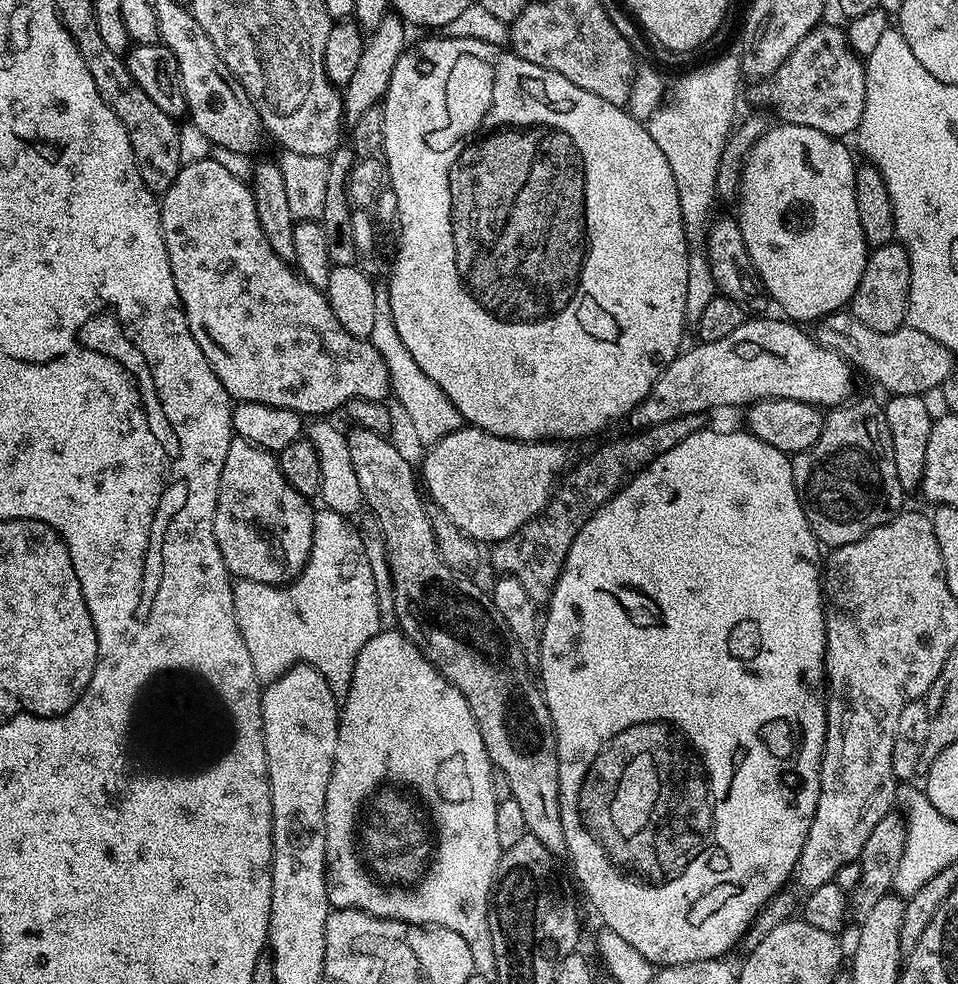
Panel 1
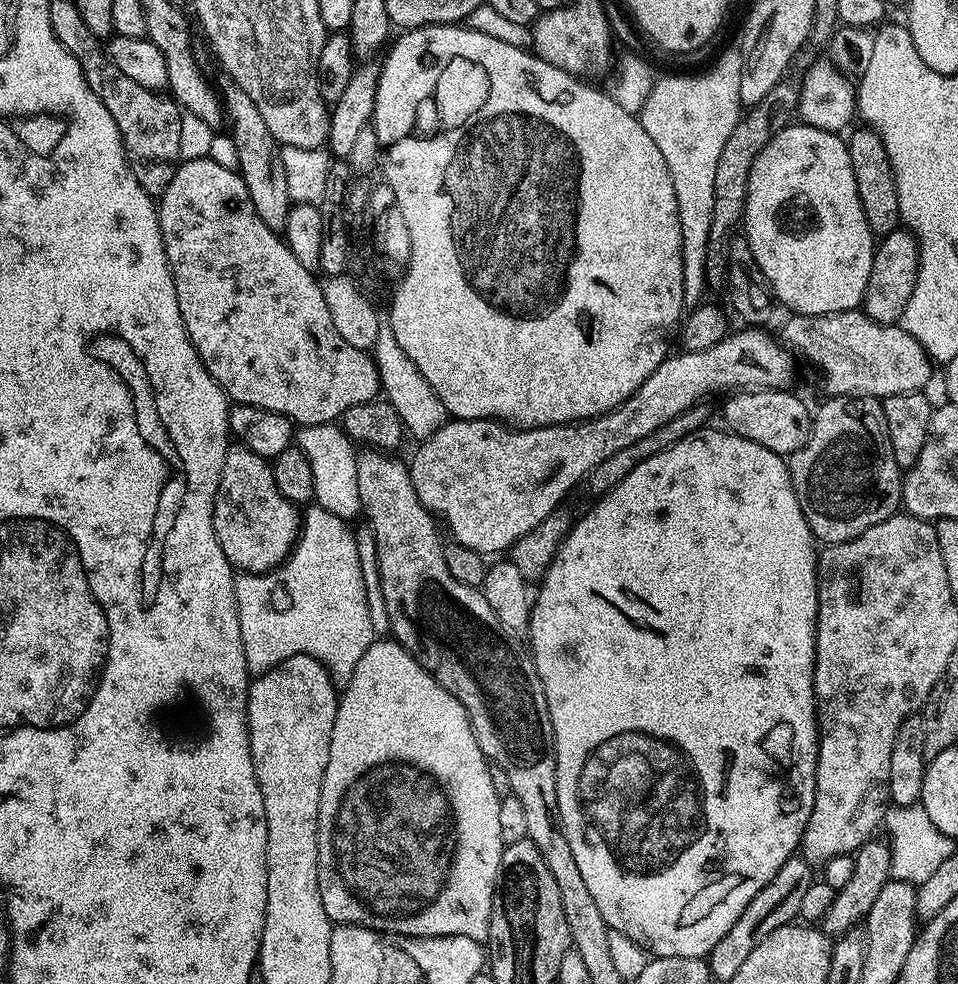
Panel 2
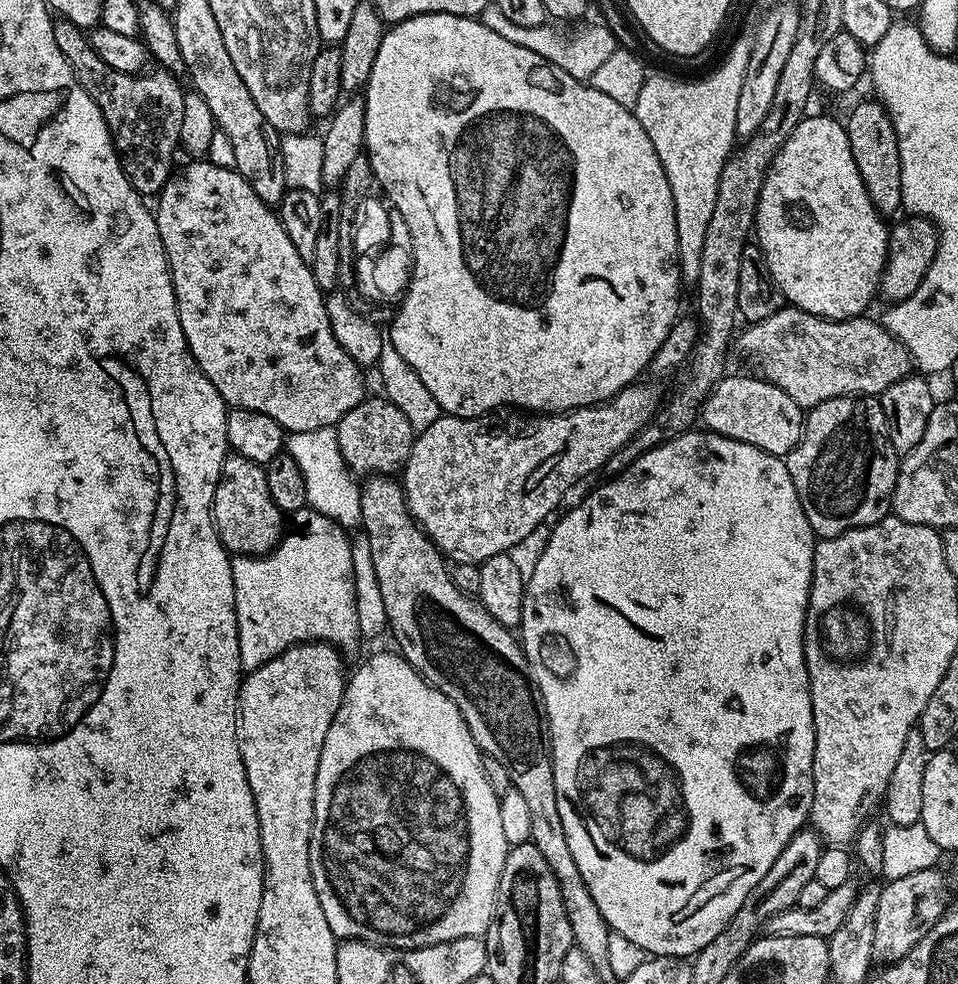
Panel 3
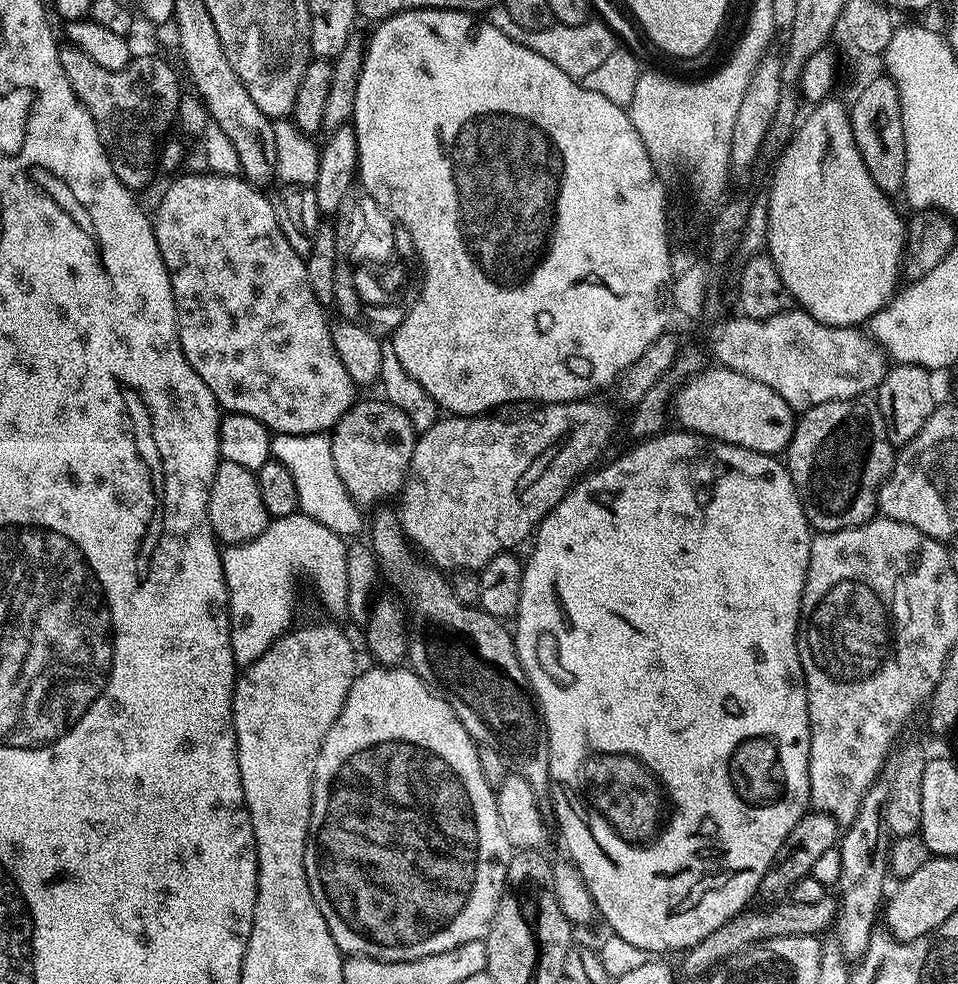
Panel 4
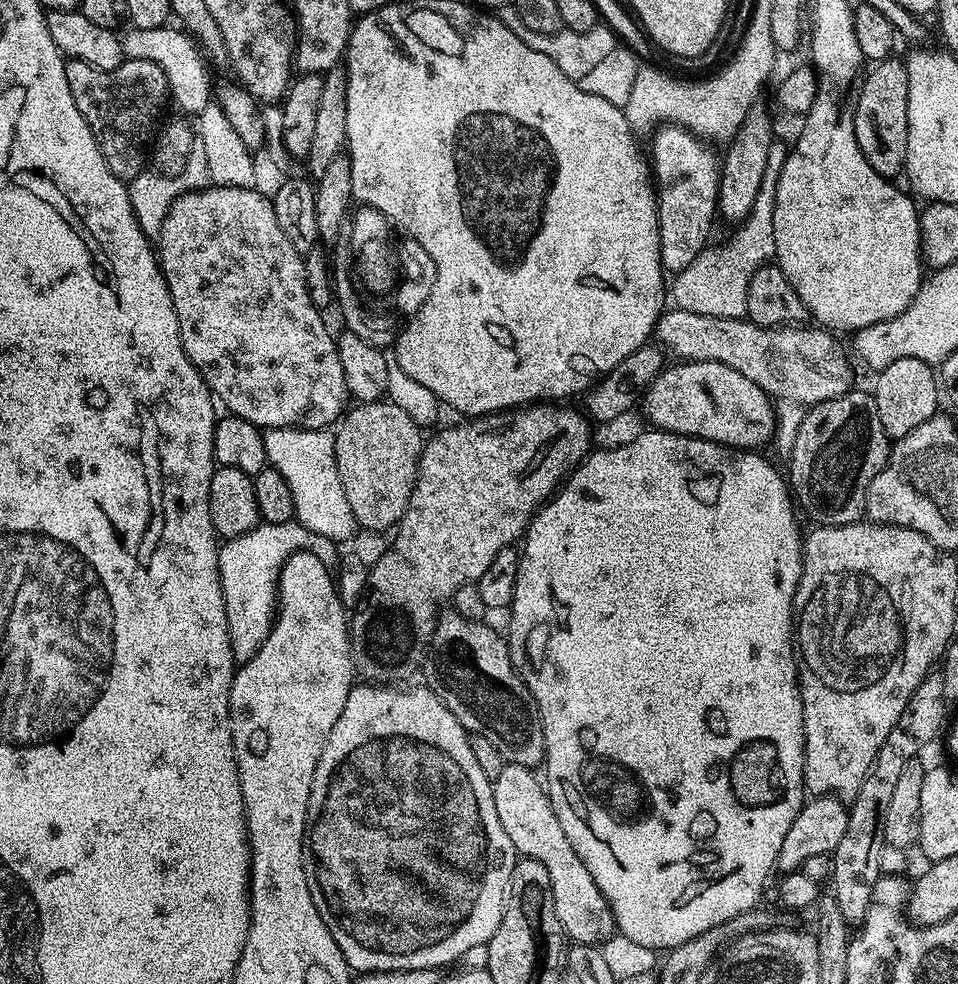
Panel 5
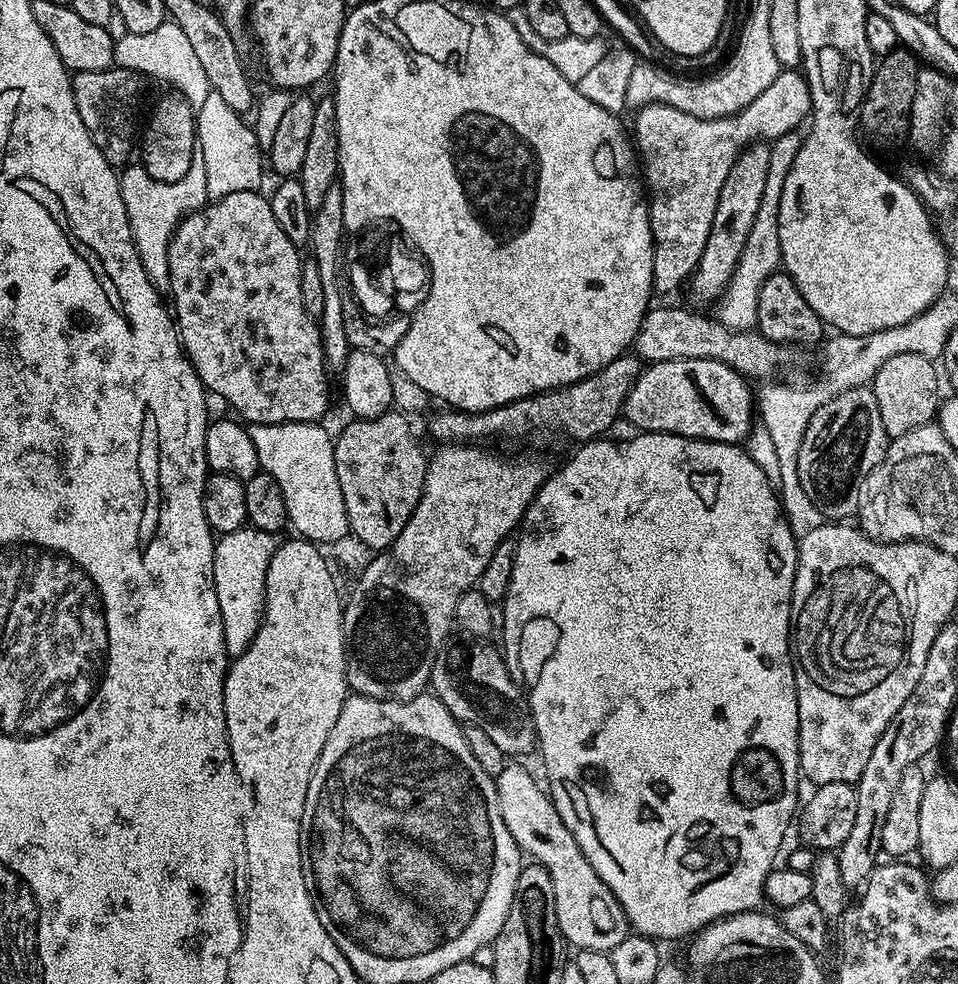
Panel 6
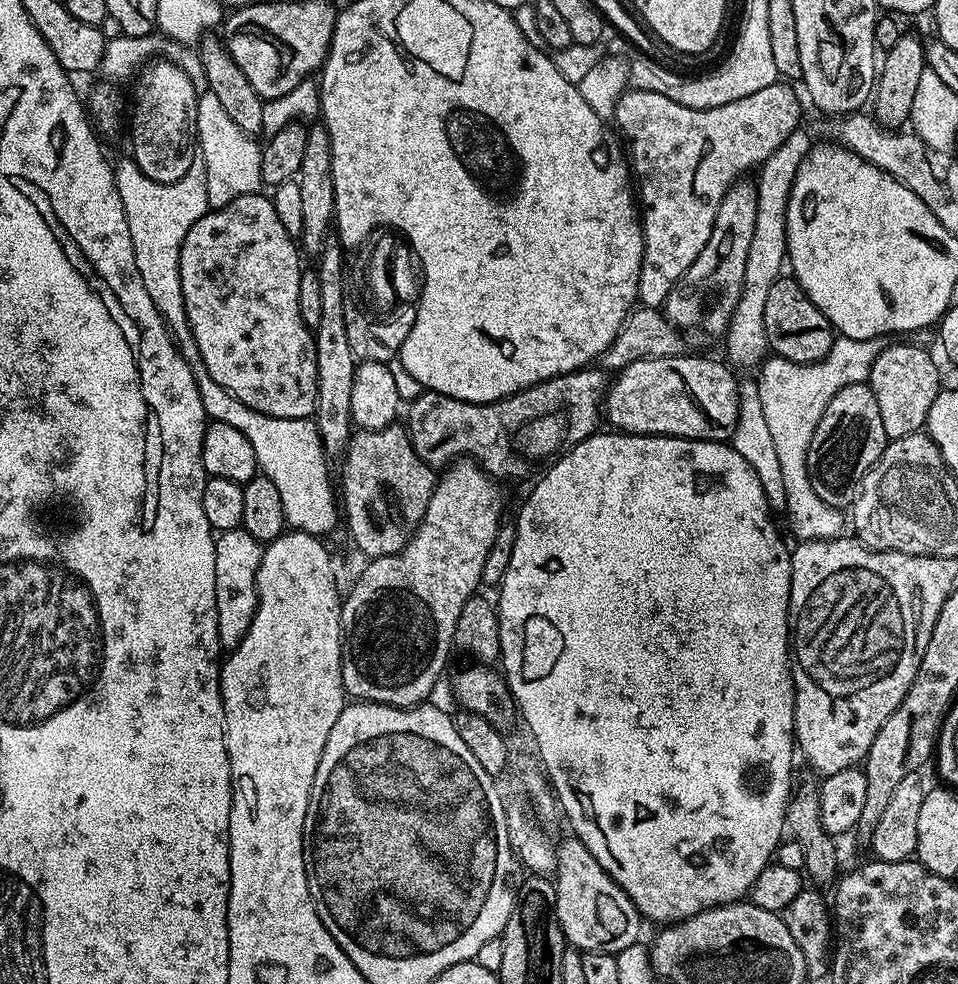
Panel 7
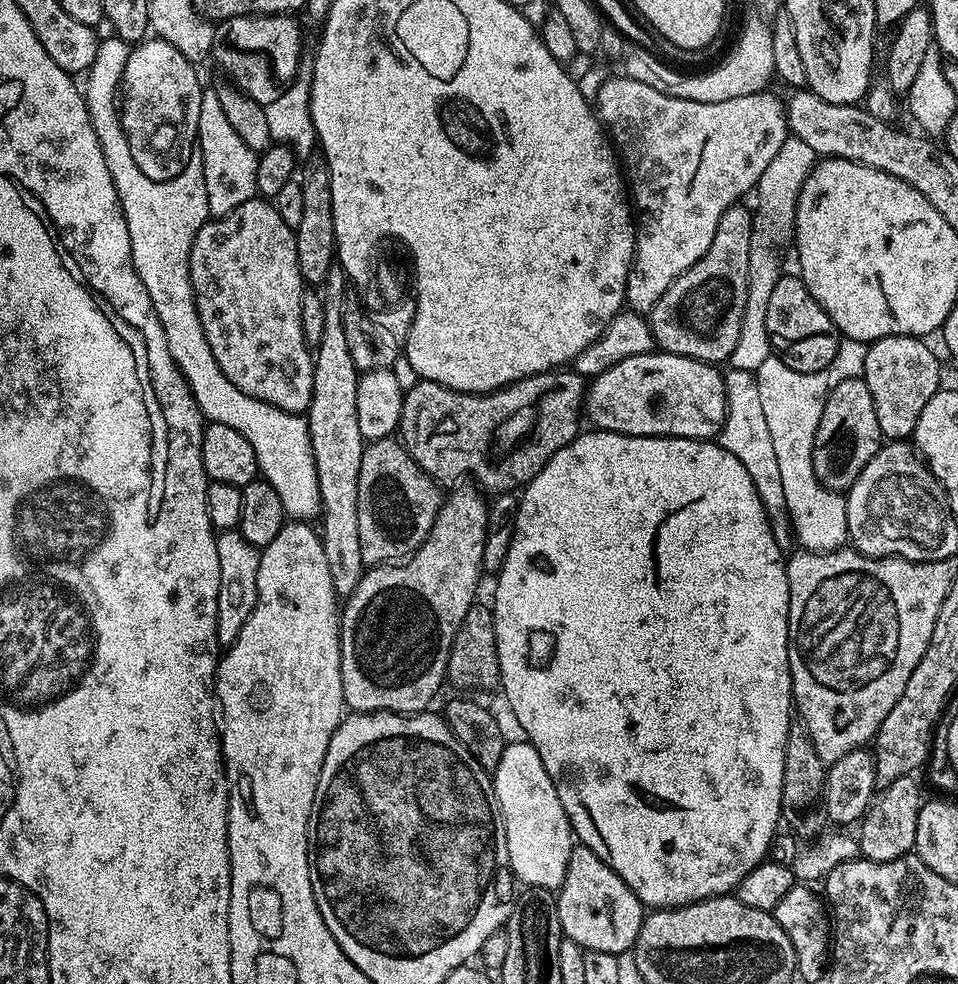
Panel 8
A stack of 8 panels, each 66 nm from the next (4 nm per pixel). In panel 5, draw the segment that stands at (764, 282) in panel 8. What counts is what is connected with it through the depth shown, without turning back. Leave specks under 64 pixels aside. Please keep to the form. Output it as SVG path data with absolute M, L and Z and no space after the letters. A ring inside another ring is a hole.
M774 140L769 149L765 177L762 178L758 197L751 207L751 214L735 227L732 240L728 241L721 254L715 246L699 252L685 270L673 275L670 282L670 298L679 311L706 314L708 317L743 319L747 315L746 295L750 279L776 255L774 246L774 206L776 205L777 182L788 153L787 143Z

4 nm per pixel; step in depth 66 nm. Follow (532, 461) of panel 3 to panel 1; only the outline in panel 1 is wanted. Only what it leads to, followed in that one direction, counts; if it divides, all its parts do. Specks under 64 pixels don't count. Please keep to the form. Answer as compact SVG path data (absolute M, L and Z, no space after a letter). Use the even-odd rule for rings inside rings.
M779 318L780 320L752 320L745 319L742 326L738 326L731 334L726 334L726 338L718 338L718 342L696 342L692 349L681 351L680 355L674 358L674 362L670 362L670 366L666 366L666 370L654 382L654 386L650 390L650 394L646 394L646 398L633 412L628 413L626 424L629 424L629 429L639 430L649 428L650 426L658 426L662 422L670 422L679 416L686 414L698 414L699 412L708 414L711 413L711 408L732 408L735 404L744 404L743 406L751 405L757 400L777 400L778 398L790 398L794 402L806 402L817 406L835 406L845 403L853 395L852 392L852 376L854 377L854 369L847 360L843 360L841 356L834 350L830 350L826 346L822 346L815 335L803 332L799 323L793 322L787 318ZM461 426L425 451L428 453L424 456L422 484L447 519L452 520L471 540L491 546L520 531L548 505L558 477L570 464L564 448L567 447L563 443L551 440L507 440L481 428Z

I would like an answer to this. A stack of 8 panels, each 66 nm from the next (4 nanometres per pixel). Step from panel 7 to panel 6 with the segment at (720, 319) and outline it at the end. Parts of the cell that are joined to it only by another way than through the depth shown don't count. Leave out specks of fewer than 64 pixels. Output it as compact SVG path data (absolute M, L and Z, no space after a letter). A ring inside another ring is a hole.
M757 142L740 152L734 166L730 166L730 174L726 174L726 182L722 182L722 190L718 194L718 206L714 210L714 222L710 226L710 238L706 238L706 250L702 250L702 258L686 288L694 303L715 305L727 290L727 284L742 256L746 238L753 229L758 206L761 205L769 173L769 159L769 145Z

